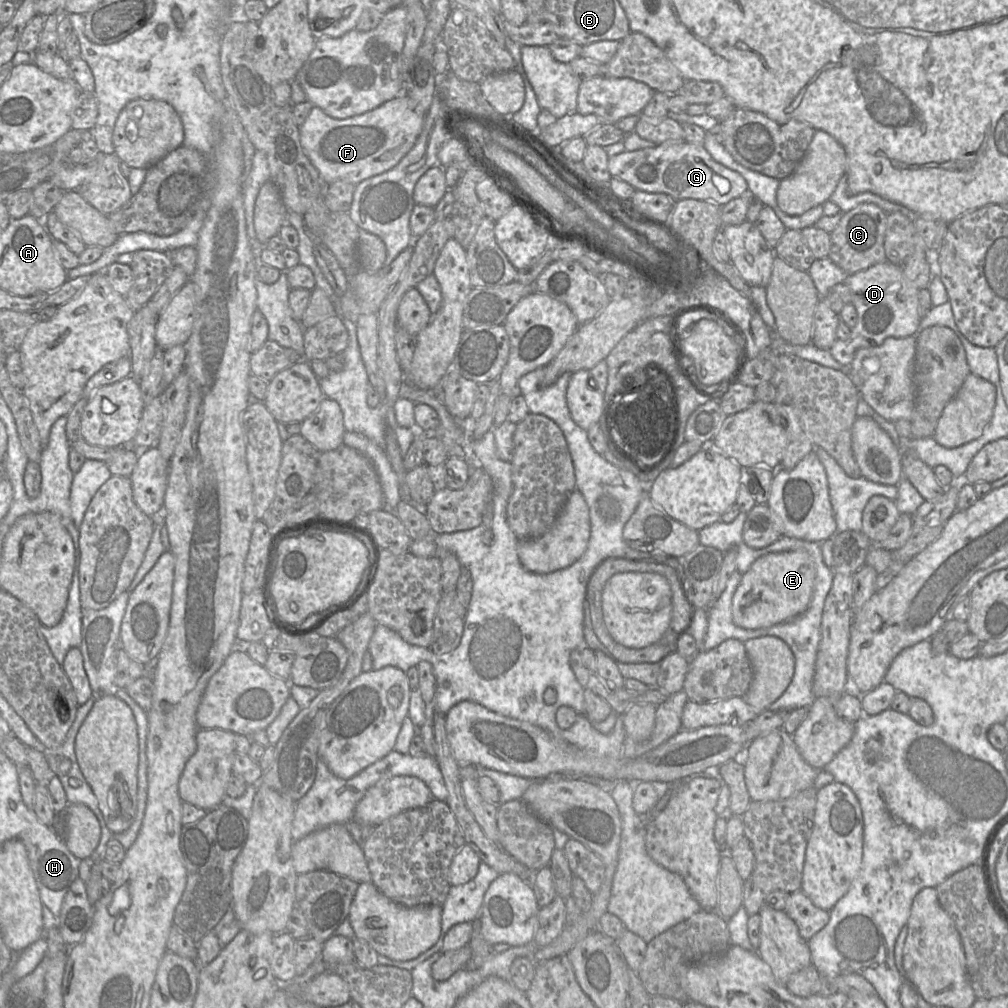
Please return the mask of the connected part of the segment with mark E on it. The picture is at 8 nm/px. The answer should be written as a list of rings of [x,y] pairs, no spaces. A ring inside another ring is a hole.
[[[805,549],[759,557],[742,575],[733,595],[733,622],[745,629],[768,628],[802,614],[811,601],[815,577],[814,560]]]

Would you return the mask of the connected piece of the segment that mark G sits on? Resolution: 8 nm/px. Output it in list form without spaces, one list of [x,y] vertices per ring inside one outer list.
[[[663,142],[654,148],[623,151],[609,157],[609,172],[612,177],[631,184],[637,190],[665,193],[676,201],[697,199],[724,205],[748,192],[746,180],[736,171],[715,161],[703,145],[682,142]]]

